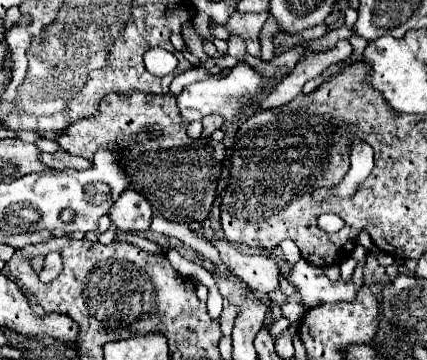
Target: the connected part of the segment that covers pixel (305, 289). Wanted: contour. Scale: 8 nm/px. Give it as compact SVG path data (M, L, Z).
M300 259L292 267L292 271L282 277L286 277L296 287L296 291L302 297L304 307L314 307L318 303L324 305L324 303L354 299L356 291L364 285L361 262L354 270L354 283L348 283L348 285L342 279L330 281L320 267L314 267L310 263L306 263L304 259Z

